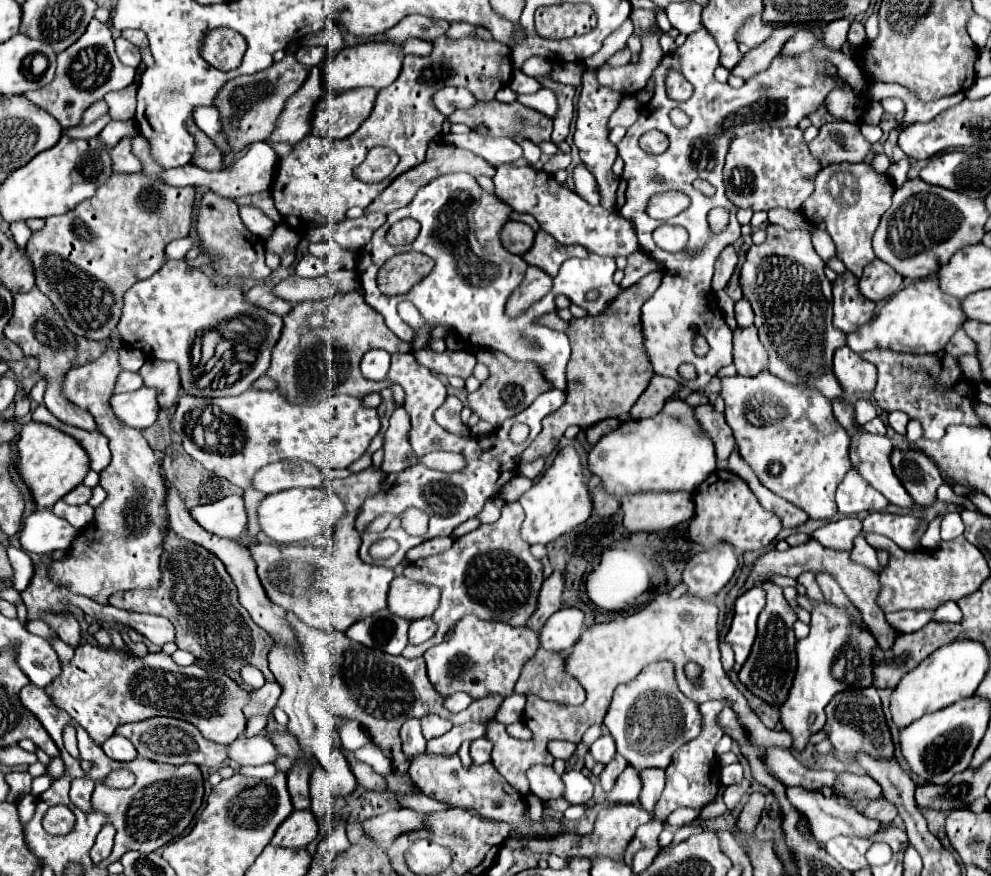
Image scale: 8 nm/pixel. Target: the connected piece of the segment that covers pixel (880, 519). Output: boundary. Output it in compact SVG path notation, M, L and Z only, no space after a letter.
M872 512L866 518L860 520L862 522L862 530L860 536L866 538L866 534L882 534L888 536L890 540L894 540L902 550L916 550L920 548L920 540L916 536L918 526L920 526L920 518L906 514L906 516L898 516L898 514L888 514L888 512Z

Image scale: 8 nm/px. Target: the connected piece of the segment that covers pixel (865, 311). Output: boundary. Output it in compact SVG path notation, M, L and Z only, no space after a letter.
M846 270L844 274L836 276L832 282L832 296L834 296L834 328L842 330L844 334L856 330L864 322L874 318L876 304L864 298L856 286L856 276Z

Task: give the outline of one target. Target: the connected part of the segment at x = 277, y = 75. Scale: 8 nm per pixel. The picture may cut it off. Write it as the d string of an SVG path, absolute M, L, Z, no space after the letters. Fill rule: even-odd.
M288 52L284 60L274 62L266 70L260 70L250 76L236 76L224 84L224 88L214 100L214 106L220 112L222 132L226 134L226 142L230 144L232 152L240 152L244 146L266 140L270 130L274 130L274 122L288 94L294 94L302 86L306 74L308 70L294 58L292 52Z

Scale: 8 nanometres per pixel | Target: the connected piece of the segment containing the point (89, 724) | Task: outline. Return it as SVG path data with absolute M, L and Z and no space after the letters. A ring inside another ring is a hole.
M80 644L76 646L72 662L62 664L60 678L56 678L46 692L50 700L70 714L98 746L102 746L120 724L140 722L154 716L186 720L206 738L220 744L234 742L246 730L246 716L242 712L248 702L246 690L226 674L196 664L178 666L164 652L132 658L122 650Z

